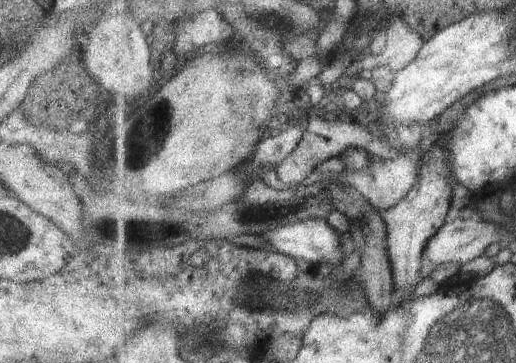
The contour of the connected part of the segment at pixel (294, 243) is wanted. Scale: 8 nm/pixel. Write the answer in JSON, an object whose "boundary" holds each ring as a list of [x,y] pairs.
{"boundary":[[[311,219],[282,225],[268,231],[264,236],[277,252],[305,259],[313,267],[322,261],[335,266],[345,258],[340,245],[341,236],[328,224],[327,219]]]}

